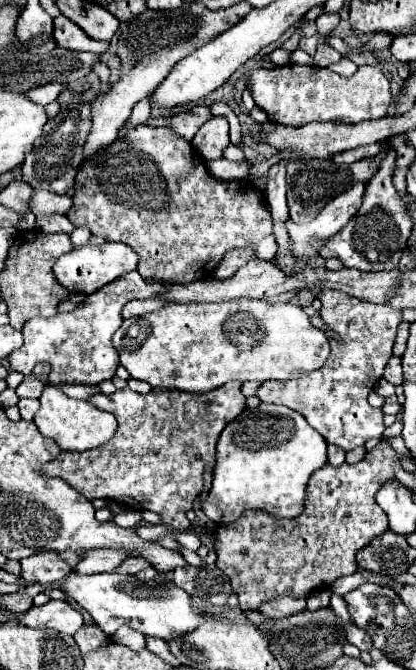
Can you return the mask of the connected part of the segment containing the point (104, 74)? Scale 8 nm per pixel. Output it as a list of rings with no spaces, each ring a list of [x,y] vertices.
[[[97,61],[97,63],[93,65],[93,71],[99,75],[99,79],[101,79],[101,83],[103,83],[103,85],[101,85],[101,93],[103,93],[103,91],[109,87],[109,75],[111,75],[111,73],[109,73],[109,67],[107,67],[105,63]]]

